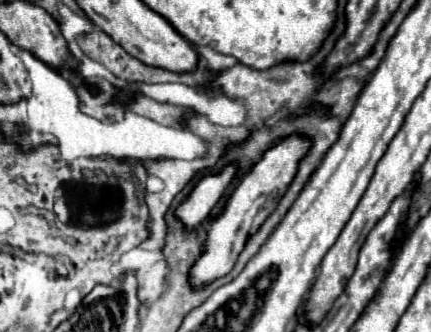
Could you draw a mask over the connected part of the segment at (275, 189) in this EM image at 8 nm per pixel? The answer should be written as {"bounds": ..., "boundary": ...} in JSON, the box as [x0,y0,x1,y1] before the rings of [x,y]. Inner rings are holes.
{"bounds":[189,135,309,287],"boundary":[[[291,135],[287,139],[281,139],[273,149],[269,149],[263,159],[241,179],[241,183],[233,189],[225,211],[209,225],[207,229],[207,239],[205,239],[205,253],[197,259],[197,263],[191,267],[189,271],[189,281],[193,287],[205,287],[209,285],[213,279],[227,275],[239,253],[245,247],[245,241],[249,235],[253,235],[261,223],[269,217],[269,213],[277,207],[281,195],[285,193],[285,189],[289,187],[289,183],[293,181],[295,173],[297,173],[297,163],[299,159],[309,151],[309,141],[299,137],[299,135]]]}

